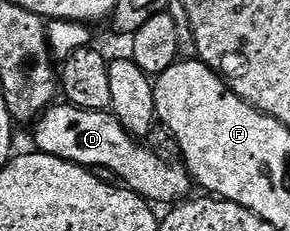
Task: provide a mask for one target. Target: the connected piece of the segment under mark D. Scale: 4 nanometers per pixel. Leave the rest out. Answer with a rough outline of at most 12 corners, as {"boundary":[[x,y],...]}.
{"boundary":[[54,105],[36,150],[102,167],[150,204],[190,194],[184,166],[141,147],[109,111]]}

